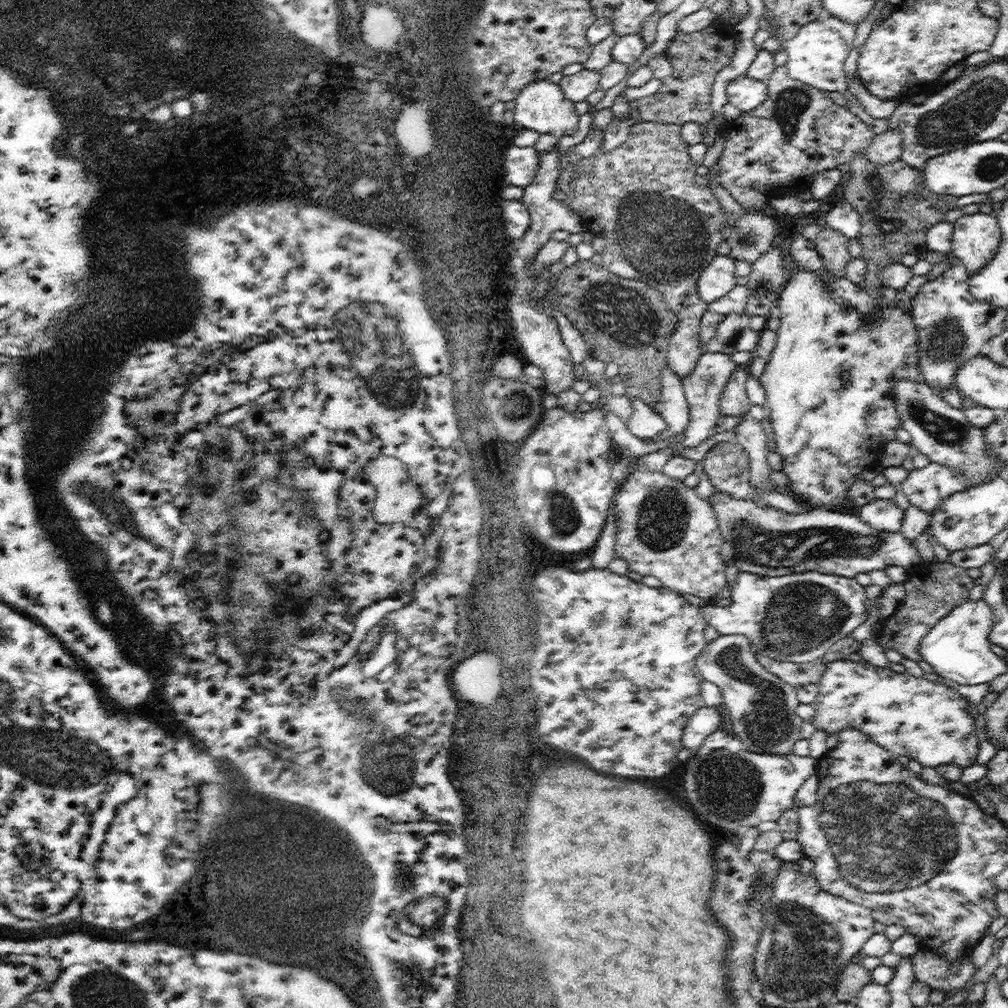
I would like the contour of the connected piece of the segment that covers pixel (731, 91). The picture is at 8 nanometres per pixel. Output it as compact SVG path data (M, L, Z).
M741 76L727 84L727 102L739 108L743 114L755 110L765 100L767 100L767 82Z

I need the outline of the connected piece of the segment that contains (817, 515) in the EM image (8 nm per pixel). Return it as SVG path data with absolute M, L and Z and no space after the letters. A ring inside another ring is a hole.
M717 490L705 498L705 502L709 504L717 530L723 538L719 556L725 566L733 564L733 568L739 572L751 572L767 578L803 572L855 578L861 572L867 574L871 570L887 570L891 566L909 570L911 566L923 562L913 542L905 540L901 532L869 528L853 514L831 510L787 514L753 500L735 500Z

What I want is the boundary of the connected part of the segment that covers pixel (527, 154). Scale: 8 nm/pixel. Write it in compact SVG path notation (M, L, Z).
M509 146L503 160L503 180L509 186L521 186L527 188L537 172L537 150L535 148L519 148Z

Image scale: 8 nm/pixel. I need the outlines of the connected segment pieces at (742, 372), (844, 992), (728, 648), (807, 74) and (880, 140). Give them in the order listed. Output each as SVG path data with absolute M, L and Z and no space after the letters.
M749 362L737 364L737 368L731 372L731 376L721 392L721 398L719 398L721 414L743 416L749 410L751 400L747 398L747 392L745 392L747 378L749 378Z
M847 964L839 970L837 980L835 980L835 998L839 1002L853 1002L857 992L871 982L871 972L863 968L861 964Z
M719 634L713 642L707 642L703 652L697 656L697 670L699 674L703 676L703 682L711 682L715 684L719 690L721 690L721 698L723 698L723 708L725 712L729 714L731 718L731 732L735 734L735 738L739 738L745 746L745 750L749 752L761 752L761 754L767 754L767 752L775 752L777 756L787 756L789 750L791 750L791 744L795 740L801 740L801 734L799 734L799 724L803 722L799 716L797 716L797 706L801 704L797 700L797 694L795 694L795 688L789 686L787 682L779 680L777 676L765 672L759 664L757 664L757 654L753 652L753 646L747 638L743 636L737 636L737 634Z
M827 18L823 22L815 20L811 24L805 24L803 28L799 28L799 32L795 34L795 38L783 42L785 46L785 54L787 54L787 76L799 84L807 84L819 92L837 92L841 98L841 104L847 108L849 114L853 114L855 118L859 118L861 122L865 122L867 126L873 126L873 118L865 112L865 108L861 106L861 102L849 92L847 84L845 84L845 60L849 56L849 52L853 50L853 38L855 38L857 26L849 26L843 24L841 20L835 18Z
M887 128L881 134L873 134L869 146L865 148L865 158L875 164L875 166L883 166L883 164L891 164L901 160L901 148L903 138L901 138L901 130L897 128Z

